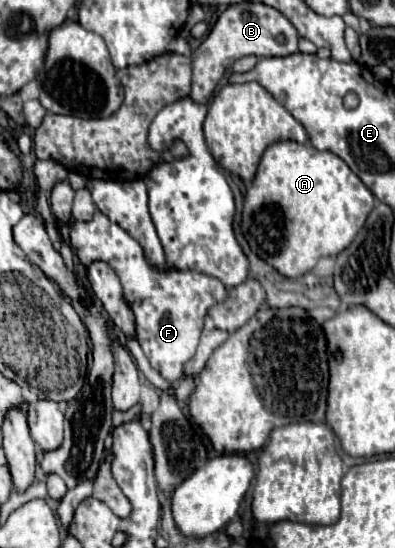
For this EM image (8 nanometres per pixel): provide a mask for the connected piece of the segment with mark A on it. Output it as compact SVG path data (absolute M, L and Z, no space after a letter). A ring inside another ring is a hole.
M277 141L269 145L261 157L255 181L245 195L241 227L249 247L285 277L301 277L309 273L321 257L339 255L365 225L367 215L375 207L373 193L347 167L347 163L331 151L317 151L297 141Z

